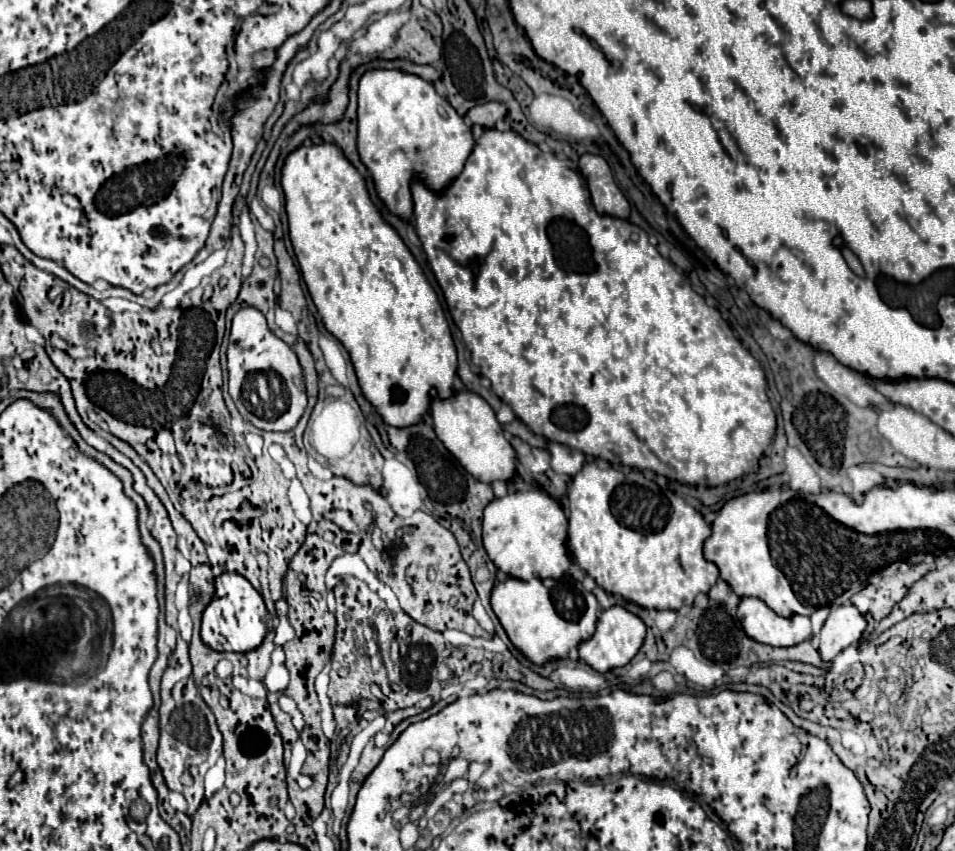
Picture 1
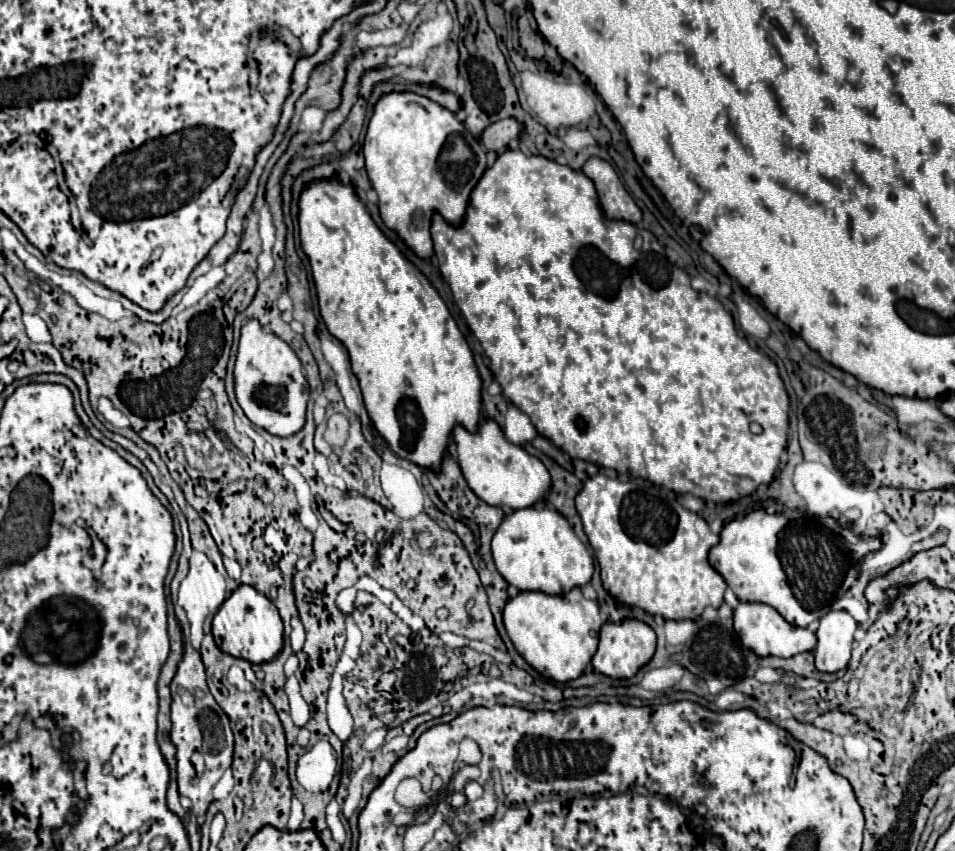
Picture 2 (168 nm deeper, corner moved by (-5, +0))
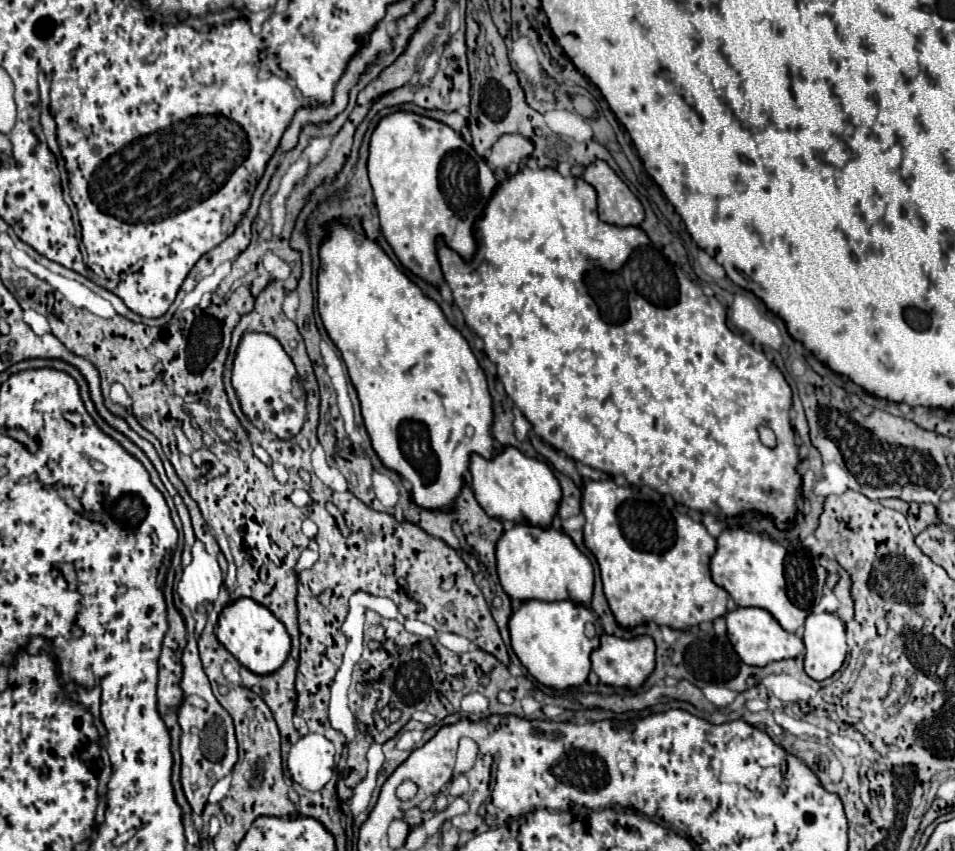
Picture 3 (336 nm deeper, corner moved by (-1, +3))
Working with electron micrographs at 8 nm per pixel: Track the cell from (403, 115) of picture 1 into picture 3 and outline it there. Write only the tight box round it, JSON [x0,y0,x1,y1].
[368,110,498,286]

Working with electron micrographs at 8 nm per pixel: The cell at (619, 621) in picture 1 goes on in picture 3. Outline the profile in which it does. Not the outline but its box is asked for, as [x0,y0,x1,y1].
[592,634,654,688]

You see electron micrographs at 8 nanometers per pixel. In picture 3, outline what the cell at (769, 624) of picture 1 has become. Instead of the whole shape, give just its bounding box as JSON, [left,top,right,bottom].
[726,608,804,666]

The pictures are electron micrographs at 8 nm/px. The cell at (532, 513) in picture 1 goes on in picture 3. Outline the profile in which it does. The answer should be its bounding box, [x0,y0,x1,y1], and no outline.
[496,524,594,604]

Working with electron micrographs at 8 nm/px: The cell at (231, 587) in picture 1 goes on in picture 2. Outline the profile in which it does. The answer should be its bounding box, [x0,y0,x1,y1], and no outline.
[212,585,284,665]

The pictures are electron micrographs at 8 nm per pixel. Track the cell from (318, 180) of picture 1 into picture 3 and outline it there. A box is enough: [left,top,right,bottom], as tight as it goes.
[318,218,494,508]

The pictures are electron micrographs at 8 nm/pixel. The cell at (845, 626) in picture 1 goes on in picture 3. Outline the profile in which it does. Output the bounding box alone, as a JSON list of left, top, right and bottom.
[802,612,848,680]

